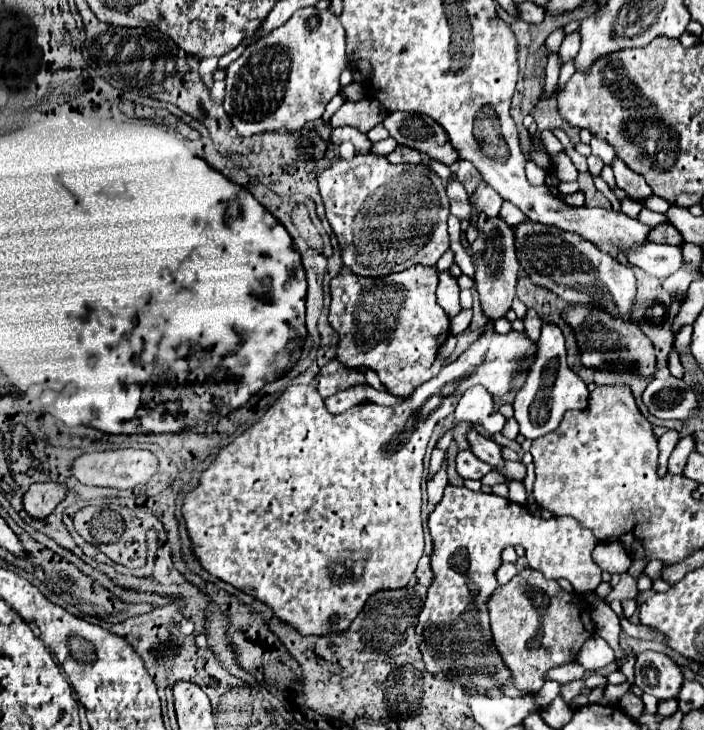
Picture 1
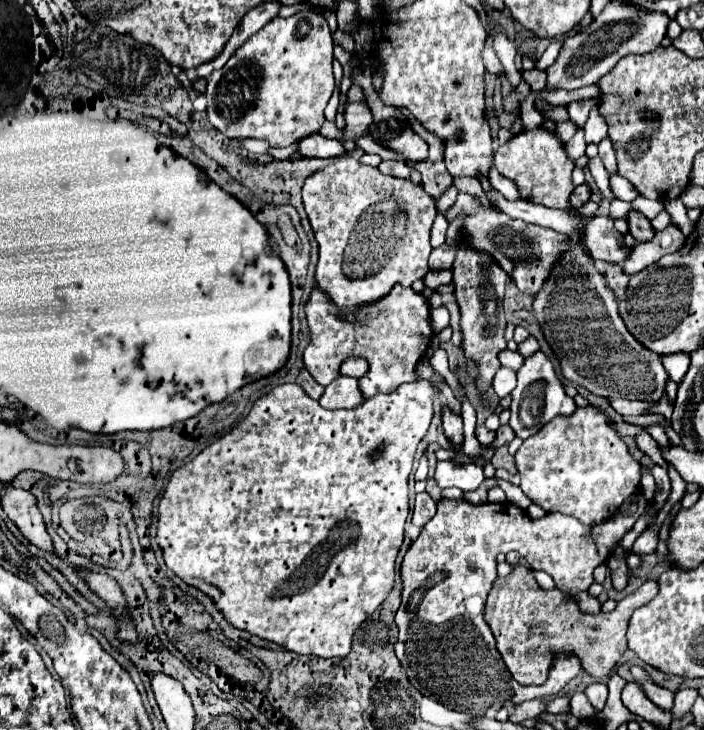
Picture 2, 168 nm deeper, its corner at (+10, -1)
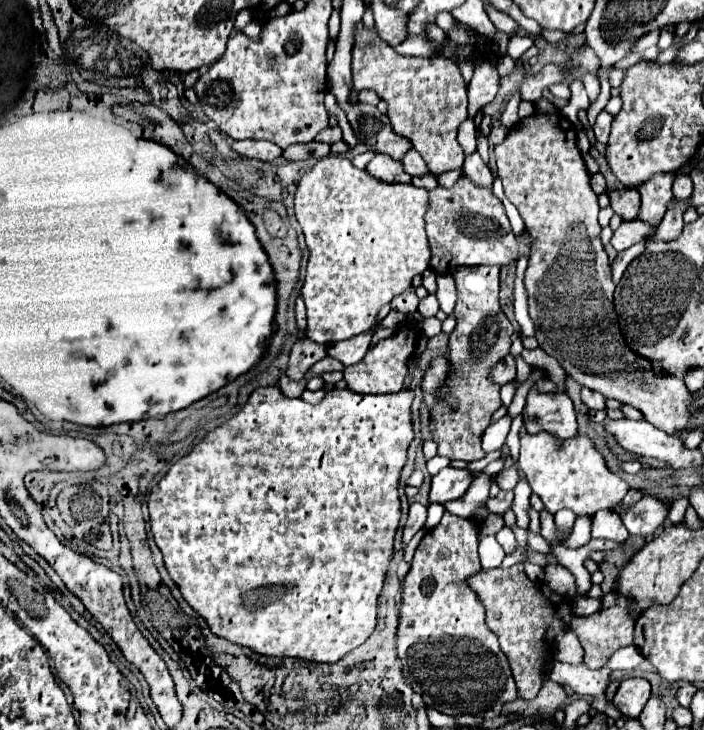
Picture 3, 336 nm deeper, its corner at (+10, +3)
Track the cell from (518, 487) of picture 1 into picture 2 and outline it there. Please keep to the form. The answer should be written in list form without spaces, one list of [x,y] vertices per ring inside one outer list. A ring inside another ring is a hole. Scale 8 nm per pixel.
[[[441,460],[437,462],[435,480],[441,488],[457,486],[463,492],[479,488],[479,484],[485,480],[483,467],[476,464],[455,464],[453,460]]]

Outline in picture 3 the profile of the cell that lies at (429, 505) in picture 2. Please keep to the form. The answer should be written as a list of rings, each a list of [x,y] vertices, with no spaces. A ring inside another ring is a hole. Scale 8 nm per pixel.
[[[413,504],[409,508],[409,516],[407,516],[407,522],[405,522],[405,528],[403,528],[403,546],[407,546],[409,540],[423,528],[425,518],[427,518],[427,506]]]

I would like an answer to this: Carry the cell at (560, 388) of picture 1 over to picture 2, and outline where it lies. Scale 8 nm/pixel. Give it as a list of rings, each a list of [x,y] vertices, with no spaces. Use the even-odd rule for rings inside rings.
[[[537,350],[535,354],[525,358],[523,368],[517,372],[517,386],[511,392],[511,396],[513,396],[513,402],[509,408],[511,410],[509,426],[523,440],[527,440],[535,432],[539,432],[541,426],[545,426],[553,416],[559,416],[559,414],[569,416],[577,408],[575,400],[567,396],[563,382],[557,378],[553,364],[547,360],[547,356],[541,350]]]

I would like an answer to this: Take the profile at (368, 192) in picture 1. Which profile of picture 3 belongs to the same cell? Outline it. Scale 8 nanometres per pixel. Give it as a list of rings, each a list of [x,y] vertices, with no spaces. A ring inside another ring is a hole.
[[[325,156],[321,158],[307,174],[303,174],[303,178],[297,184],[297,192],[293,198],[295,204],[295,218],[305,234],[305,242],[309,248],[309,262],[305,268],[305,278],[303,278],[303,288],[301,288],[301,298],[307,306],[307,328],[305,328],[305,336],[311,338],[317,344],[325,344],[325,346],[333,346],[339,340],[347,340],[351,336],[357,336],[365,330],[369,330],[377,318],[377,312],[383,304],[389,304],[393,300],[393,296],[401,294],[403,290],[407,290],[411,286],[413,276],[423,274],[429,266],[429,242],[425,236],[425,226],[423,226],[423,216],[425,216],[425,204],[427,204],[427,196],[429,192],[423,188],[415,188],[413,184],[381,184],[379,180],[373,180],[365,170],[359,170],[351,164],[349,158],[345,156]]]

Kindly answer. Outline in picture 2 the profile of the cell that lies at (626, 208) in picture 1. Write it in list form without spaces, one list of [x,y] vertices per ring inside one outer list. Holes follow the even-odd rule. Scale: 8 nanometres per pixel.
[[[599,157],[590,159],[588,163],[588,168],[602,196],[604,196],[609,201],[613,201],[615,197],[609,186],[609,174],[605,170],[601,159]]]

